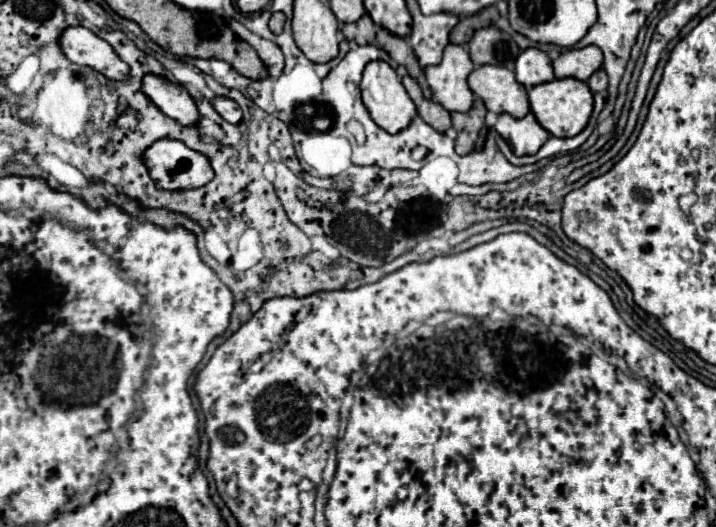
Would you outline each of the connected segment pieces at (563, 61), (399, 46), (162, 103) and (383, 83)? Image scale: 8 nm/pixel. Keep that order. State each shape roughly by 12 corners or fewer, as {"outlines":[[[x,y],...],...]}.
{"outlines":[[[570,48],[554,60],[556,78],[586,82],[602,68],[600,48]],[[380,28],[376,44],[420,84],[426,98],[432,92],[426,84],[412,48],[404,38]],[[146,74],[140,90],[182,126],[196,124],[184,86]],[[384,60],[360,82],[372,120],[388,134],[404,130],[416,106]]]}

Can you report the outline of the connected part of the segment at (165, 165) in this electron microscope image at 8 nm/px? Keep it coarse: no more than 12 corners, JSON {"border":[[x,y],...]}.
{"border":[[158,140],[144,162],[164,190],[206,186],[210,158],[178,140]]}

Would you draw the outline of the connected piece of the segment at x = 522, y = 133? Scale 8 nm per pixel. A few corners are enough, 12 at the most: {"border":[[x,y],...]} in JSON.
{"border":[[528,112],[500,114],[494,130],[516,156],[532,156],[550,134]]}

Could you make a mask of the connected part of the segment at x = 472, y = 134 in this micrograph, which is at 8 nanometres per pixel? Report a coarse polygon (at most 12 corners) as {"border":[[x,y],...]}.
{"border":[[480,98],[464,114],[452,112],[458,132],[456,152],[474,150],[482,126],[484,108]]}

